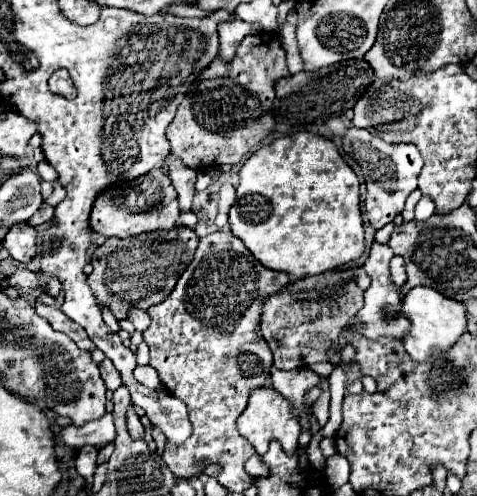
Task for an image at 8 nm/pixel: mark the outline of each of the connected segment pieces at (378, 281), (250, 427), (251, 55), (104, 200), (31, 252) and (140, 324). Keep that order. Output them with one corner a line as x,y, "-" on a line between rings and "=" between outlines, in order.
374,241
370,247
370,253
368,253
368,259
364,263
364,271
370,275
372,285
370,285
370,289
366,289
364,307
356,313
356,317
360,319
358,329
362,329
362,333
366,337
386,337
388,335
388,337
398,339
398,337
402,337
402,333
406,333
408,321
402,317
402,301
396,291
396,285
392,283
390,269
388,269
388,263
392,257
394,257
394,253
388,245
380,245
=
260,387
250,393
248,405
242,411
242,415
238,417
238,431
242,437
246,437
254,445
258,455
264,455
268,449
268,443
272,439
278,439
282,443
282,447
286,449
286,453
294,453
298,447
298,435
300,435
302,427
300,427
298,417
292,411
292,405
284,397
280,397
270,387
=
258,33
246,37
232,61
224,61
220,55
198,75
194,85
190,85
186,97
182,99
178,113
172,125
166,131
166,137
172,147
172,155
180,157
192,169
210,169
216,165
236,165
242,163
252,151
260,147
272,135
276,121
272,115
274,101
274,83
290,75
286,67
286,53
280,45
278,33
=
152,169
150,173
136,177
134,181
124,181
118,185
106,187
94,199
90,213
90,229
104,237
134,237
140,233
148,233
154,229
172,229
180,215
178,195
172,187
170,177
160,169
=
26,223
14,225
14,229
4,237
4,247
12,259
20,263
30,263
36,255
36,229
=
132,307
132,309
128,311
128,319
130,319
132,325
136,327
136,331
144,331
144,329
150,325
148,313
142,311
142,309
136,309
136,307

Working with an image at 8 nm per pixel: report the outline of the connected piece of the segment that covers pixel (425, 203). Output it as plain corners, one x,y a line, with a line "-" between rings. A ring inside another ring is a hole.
422,197
420,201
418,201
418,205
416,205
416,219
418,221
424,221
424,219
428,219
432,213
434,213
434,201
430,201
432,197

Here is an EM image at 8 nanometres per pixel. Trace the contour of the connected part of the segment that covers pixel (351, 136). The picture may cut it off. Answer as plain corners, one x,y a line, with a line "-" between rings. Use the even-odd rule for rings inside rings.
358,127
346,129
346,135
342,137
342,149
360,165
366,181
364,217
374,229
382,229
386,223
392,223
398,213
402,213
408,195
418,187
418,175
422,171
424,159
416,145
390,145

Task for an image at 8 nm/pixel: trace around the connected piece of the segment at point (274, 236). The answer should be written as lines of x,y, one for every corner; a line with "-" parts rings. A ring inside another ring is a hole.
294,133
292,137
282,137
282,139
272,141
270,145
264,145
254,155
250,155
248,161
242,165
242,169
238,173
236,201
230,209
230,229
238,239
242,239
246,249
264,267
268,267
272,271
284,271
284,273
290,273
290,275
296,275
296,277
320,275
328,269
336,269
344,263
350,263
364,253
364,225
362,225
362,215
360,215
360,191
358,191
358,187
360,187
360,181
358,181
356,173
346,165
346,161
340,157
336,145
330,139
324,139
322,135
316,135
316,133

